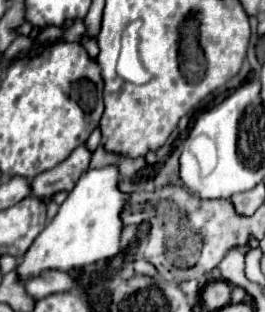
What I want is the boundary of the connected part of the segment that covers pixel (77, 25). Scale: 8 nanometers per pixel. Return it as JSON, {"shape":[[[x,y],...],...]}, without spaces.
{"shape":[[[74,19],[74,23],[66,29],[64,39],[66,39],[66,41],[80,41],[80,37],[84,35],[84,31],[86,31],[84,21],[82,21],[82,19]]]}

